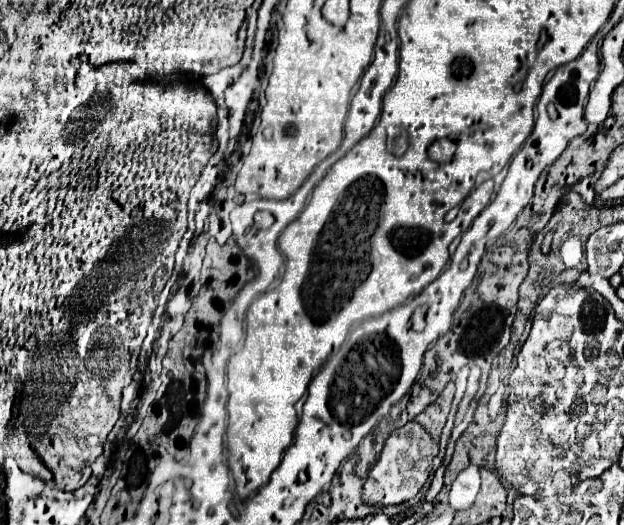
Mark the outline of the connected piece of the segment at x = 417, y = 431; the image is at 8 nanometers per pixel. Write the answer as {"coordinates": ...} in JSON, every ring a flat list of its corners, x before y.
{"coordinates":[[411,420,405,426,393,430,391,436,387,438,385,446,383,446,383,452,381,452,379,460,375,462,375,466,369,472,369,478,365,482,363,500,369,506,385,508,385,506,401,504,401,502,411,500,413,496,417,496,417,492,423,488,423,484,429,478,433,458,435,458,435,446,439,446,439,444,415,420]]}

